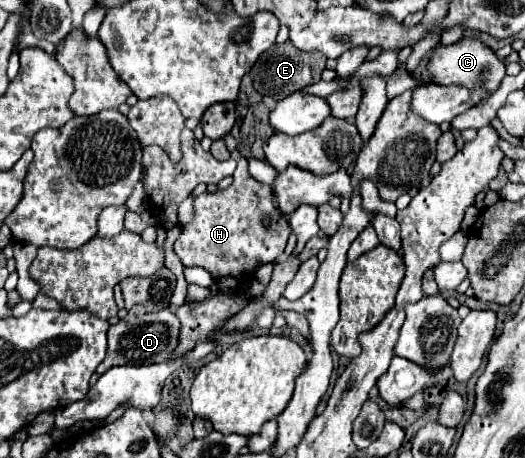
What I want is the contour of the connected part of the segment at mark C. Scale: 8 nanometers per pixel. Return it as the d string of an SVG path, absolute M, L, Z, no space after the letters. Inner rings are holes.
M463 39L449 47L439 45L431 55L429 71L431 77L441 85L457 83L465 87L483 87L487 95L491 95L493 91L499 89L499 83L505 77L505 61L499 61L495 53L489 47L485 47L479 39Z

